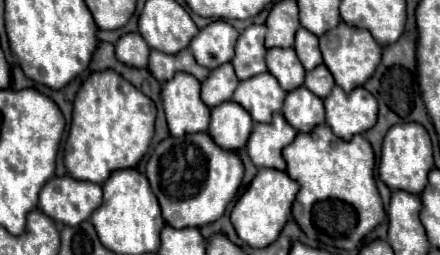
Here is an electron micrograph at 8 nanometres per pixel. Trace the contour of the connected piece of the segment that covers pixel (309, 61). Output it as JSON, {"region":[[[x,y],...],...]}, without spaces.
{"region":[[[300,28],[296,32],[294,50],[296,50],[296,54],[298,54],[298,58],[306,70],[312,70],[322,62],[322,54],[318,50],[318,36],[308,32],[306,28]]]}

